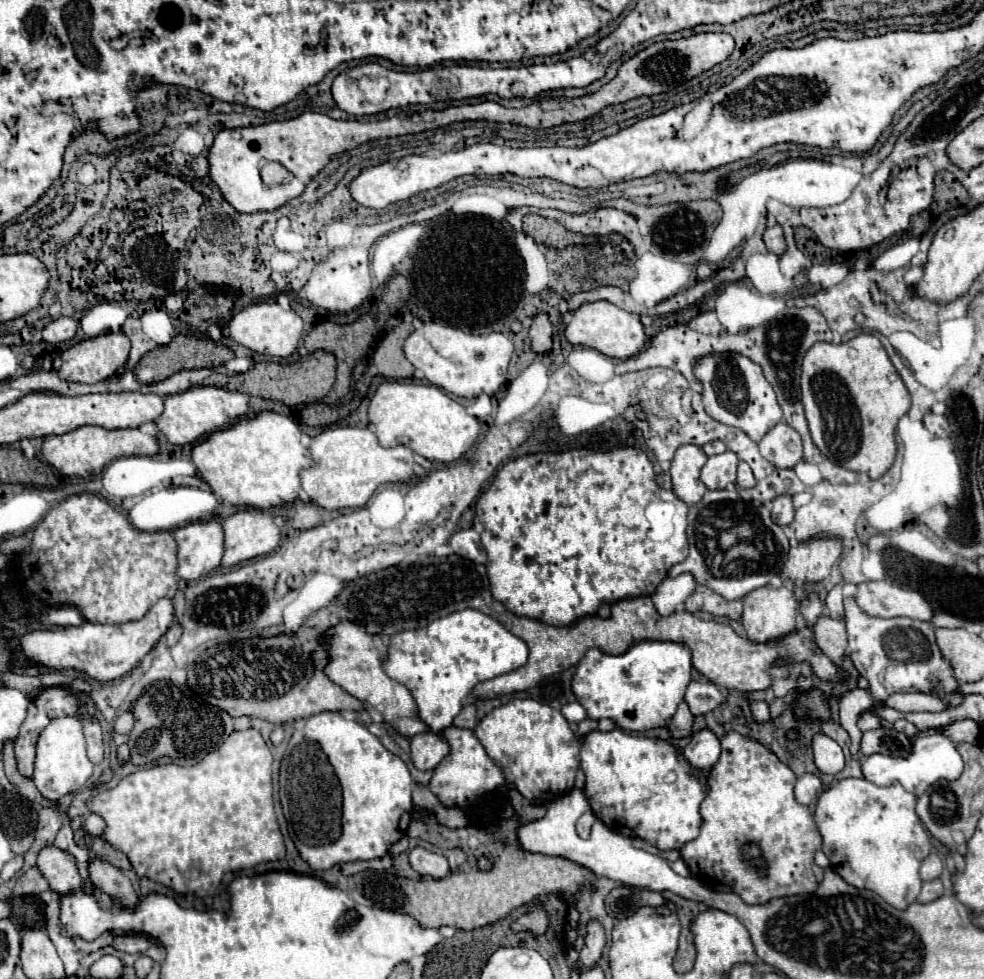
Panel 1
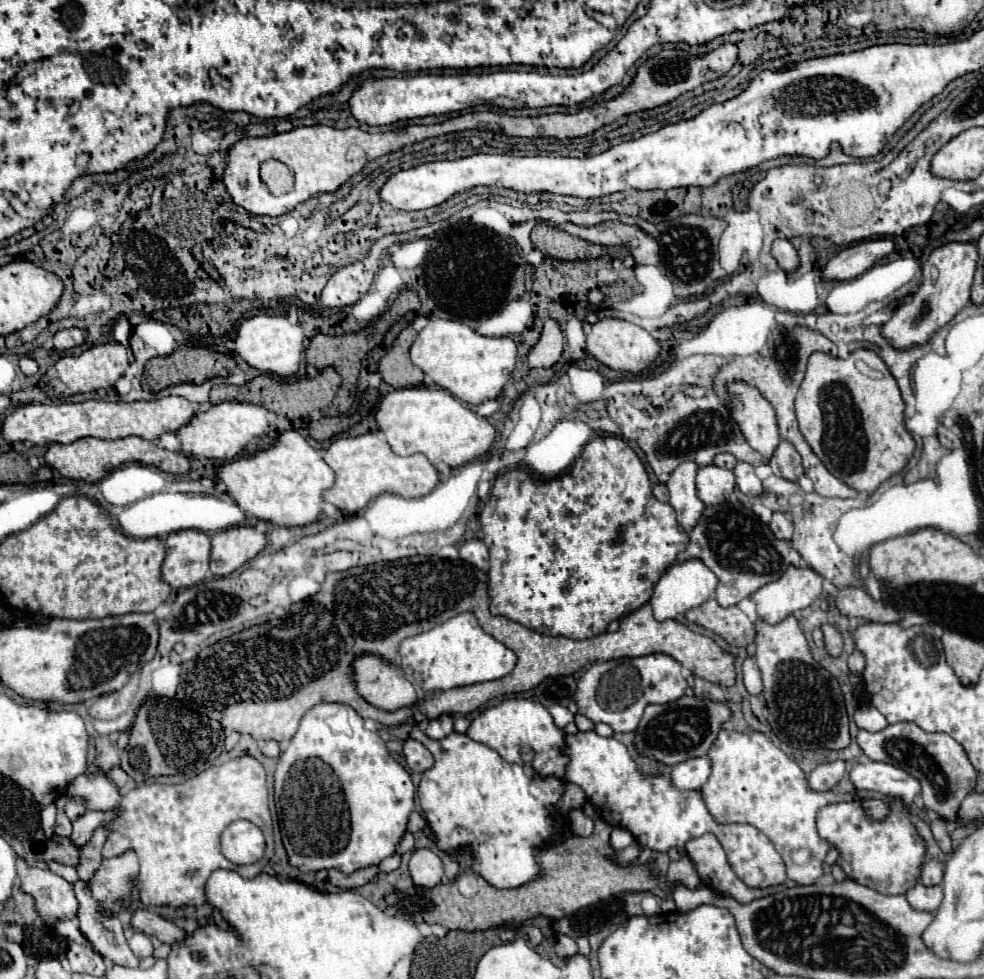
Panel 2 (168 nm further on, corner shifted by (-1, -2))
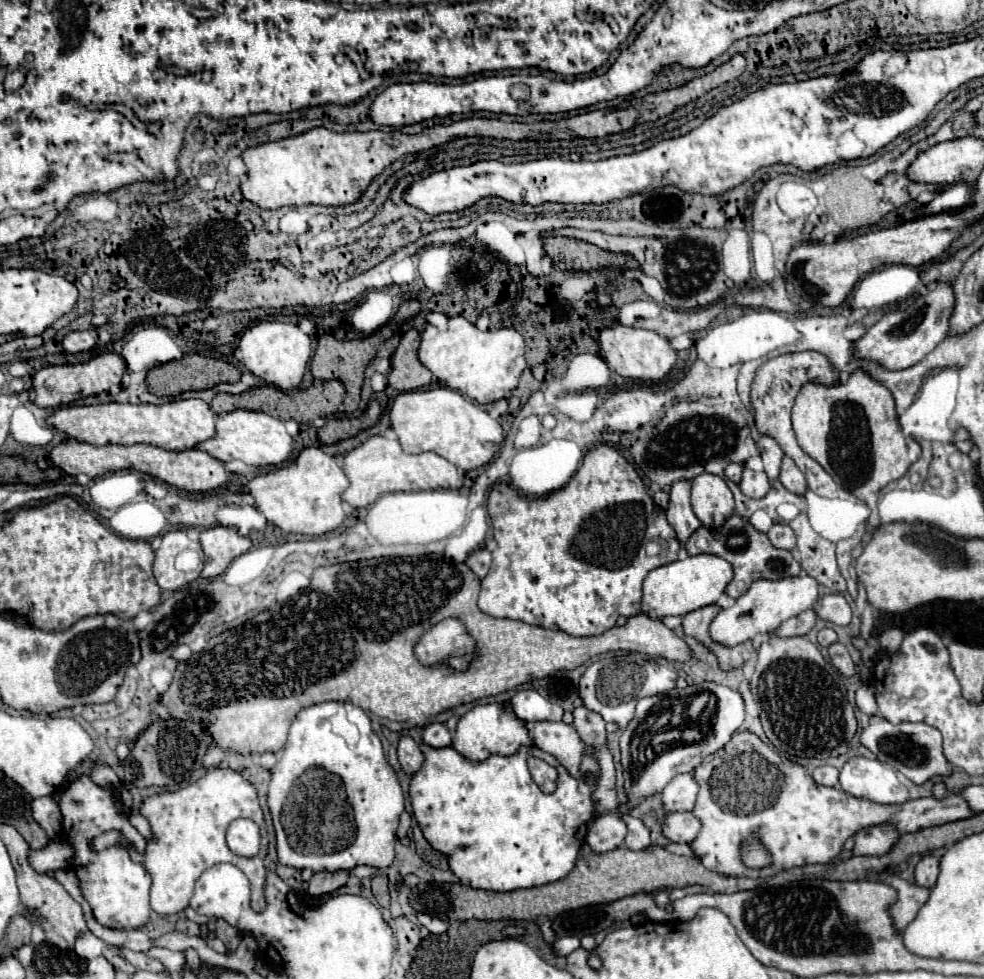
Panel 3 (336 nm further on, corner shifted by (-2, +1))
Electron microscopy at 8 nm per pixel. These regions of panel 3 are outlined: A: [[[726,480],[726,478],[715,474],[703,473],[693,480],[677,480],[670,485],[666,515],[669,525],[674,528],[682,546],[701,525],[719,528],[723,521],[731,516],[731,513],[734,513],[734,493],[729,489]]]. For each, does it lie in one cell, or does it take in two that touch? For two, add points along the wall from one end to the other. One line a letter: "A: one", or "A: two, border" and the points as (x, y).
A: two, border (690, 481), (690, 504), (694, 515), (701, 524)

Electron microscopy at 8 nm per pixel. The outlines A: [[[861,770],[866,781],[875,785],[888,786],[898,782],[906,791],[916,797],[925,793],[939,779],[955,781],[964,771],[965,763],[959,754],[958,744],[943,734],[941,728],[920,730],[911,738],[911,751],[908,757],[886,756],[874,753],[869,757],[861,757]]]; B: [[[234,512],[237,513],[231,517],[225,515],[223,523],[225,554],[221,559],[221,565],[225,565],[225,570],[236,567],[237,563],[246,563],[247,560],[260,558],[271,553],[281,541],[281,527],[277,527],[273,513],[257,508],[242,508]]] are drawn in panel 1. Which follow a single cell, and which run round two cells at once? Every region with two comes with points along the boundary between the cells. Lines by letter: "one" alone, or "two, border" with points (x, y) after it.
A: one
B: one

